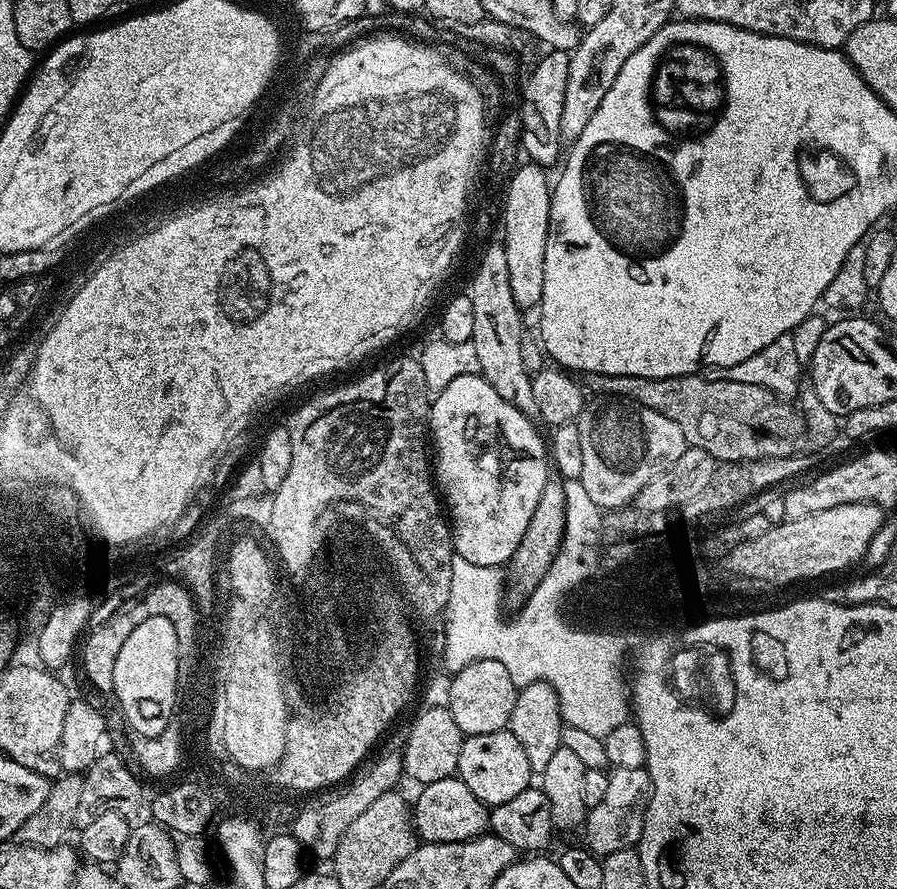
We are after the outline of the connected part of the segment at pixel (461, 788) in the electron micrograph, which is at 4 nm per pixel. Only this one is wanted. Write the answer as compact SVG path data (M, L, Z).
M456 776L442 778L438 782L430 782L419 789L416 796L416 804L411 805L412 825L416 828L417 837L425 844L449 844L450 842L466 842L473 840L475 836L485 835L490 828L490 808L483 804L478 798L474 798L474 793L470 791L470 786L462 782Z

